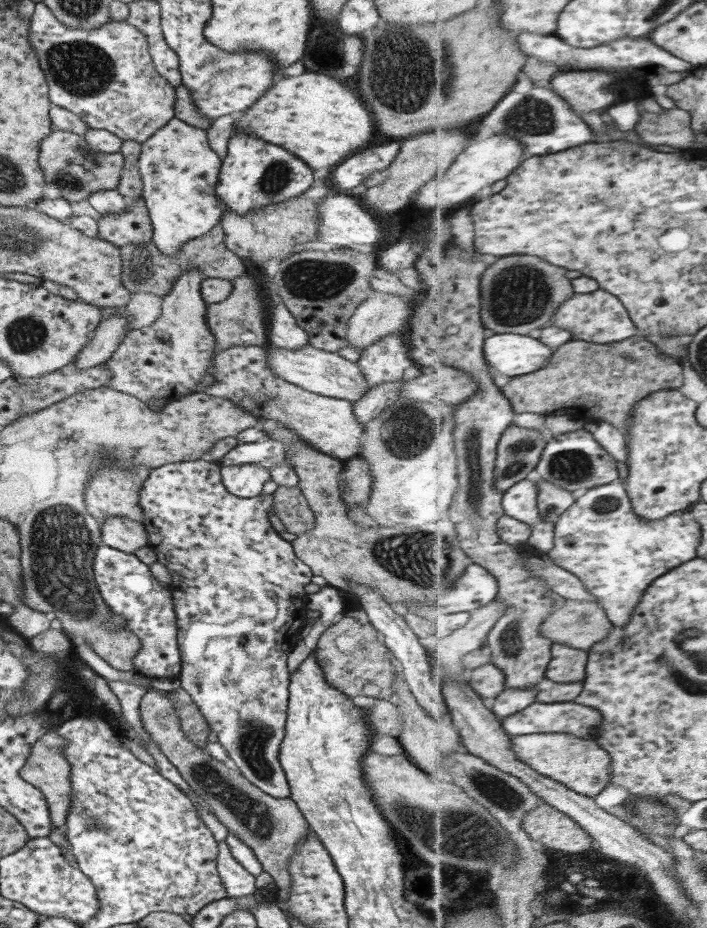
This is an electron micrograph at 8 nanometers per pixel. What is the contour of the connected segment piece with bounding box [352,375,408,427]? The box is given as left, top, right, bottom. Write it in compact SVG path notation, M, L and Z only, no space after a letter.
M408 375L402 376L398 381L384 382L367 389L364 395L352 403L353 414L357 422L363 427L374 417L377 416L389 404L397 400L400 386Z

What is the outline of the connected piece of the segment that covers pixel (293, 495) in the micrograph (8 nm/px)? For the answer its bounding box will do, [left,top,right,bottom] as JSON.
[271,486,314,535]

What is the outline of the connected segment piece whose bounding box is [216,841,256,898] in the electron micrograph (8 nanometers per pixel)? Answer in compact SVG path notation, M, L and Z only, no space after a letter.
M225 841L216 843L216 847L216 869L225 889L226 897L237 898L238 896L253 894L256 890L253 884L254 876L231 856Z

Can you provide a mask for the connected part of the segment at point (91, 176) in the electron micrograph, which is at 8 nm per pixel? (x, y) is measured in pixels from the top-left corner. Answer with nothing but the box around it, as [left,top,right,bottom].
[38,131,124,202]

